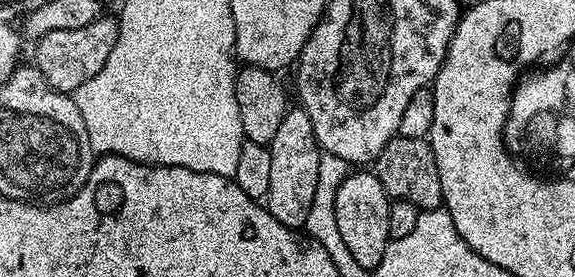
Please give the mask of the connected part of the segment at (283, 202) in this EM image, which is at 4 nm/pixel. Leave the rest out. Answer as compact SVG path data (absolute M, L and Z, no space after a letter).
M300 108L286 109L283 124L279 124L279 132L275 132L268 147L271 152L271 184L267 188L263 205L271 217L279 220L279 224L304 227L307 212L311 212L311 204L315 200L319 184L319 160L323 153L317 145L317 137L307 112Z

